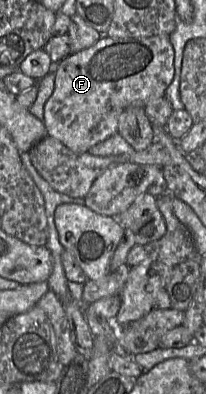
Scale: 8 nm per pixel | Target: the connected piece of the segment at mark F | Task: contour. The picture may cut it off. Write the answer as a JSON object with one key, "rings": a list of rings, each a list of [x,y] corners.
{"rings":[[[102,35],[102,38],[98,40],[93,46],[73,53],[59,61],[54,63],[56,65],[55,70],[55,88],[47,100],[44,106],[44,118],[43,123],[46,127],[48,136],[51,136],[60,142],[62,142],[66,147],[75,153],[85,153],[88,150],[105,141],[112,135],[118,132],[118,119],[121,113],[128,107],[131,106],[144,106],[150,101],[157,98],[165,97],[165,91],[171,84],[174,78],[174,48],[170,42],[169,35],[158,35],[146,38],[112,38],[108,35]]]}

